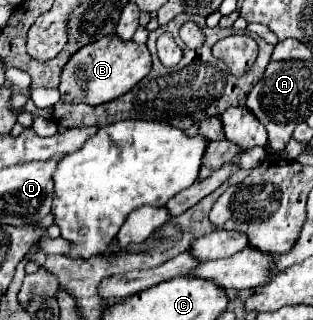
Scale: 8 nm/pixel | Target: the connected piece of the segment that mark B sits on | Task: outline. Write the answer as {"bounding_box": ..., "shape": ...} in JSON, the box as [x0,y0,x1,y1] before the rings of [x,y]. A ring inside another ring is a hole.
{"bounding_box":[60,36,152,106],"shape":[[[104,36],[84,48],[80,48],[62,70],[60,96],[70,104],[90,104],[98,106],[108,100],[114,100],[128,90],[132,90],[152,68],[150,52],[144,44],[122,42],[118,36]]]}

